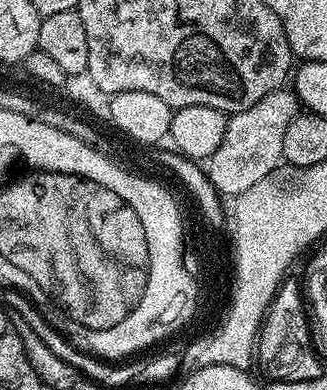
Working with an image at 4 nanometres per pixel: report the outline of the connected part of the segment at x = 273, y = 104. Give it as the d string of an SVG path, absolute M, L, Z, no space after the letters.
M291 90L272 92L267 94L267 98L259 98L255 106L232 113L225 122L223 142L219 142L219 148L207 161L207 175L213 183L213 189L222 197L236 198L266 179L265 164L278 163L283 130L287 130L298 114L299 101Z

